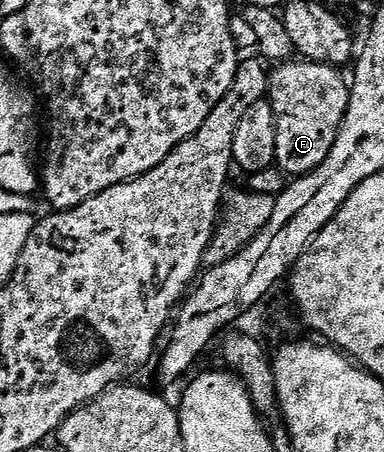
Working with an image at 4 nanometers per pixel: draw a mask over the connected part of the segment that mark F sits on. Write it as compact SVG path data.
M285 60L272 67L267 101L275 116L275 166L286 176L300 176L319 168L349 107L350 83L336 66Z

